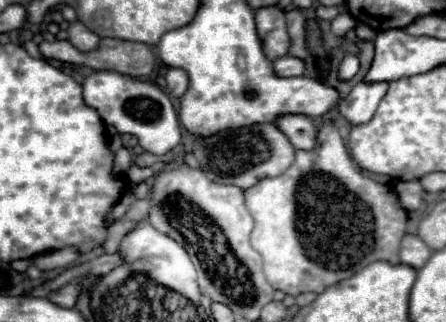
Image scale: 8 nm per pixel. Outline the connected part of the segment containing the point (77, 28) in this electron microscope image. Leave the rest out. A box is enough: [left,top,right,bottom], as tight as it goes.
[68,21,100,51]

